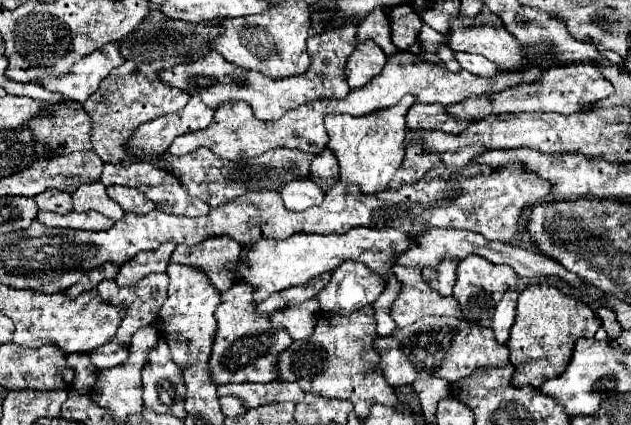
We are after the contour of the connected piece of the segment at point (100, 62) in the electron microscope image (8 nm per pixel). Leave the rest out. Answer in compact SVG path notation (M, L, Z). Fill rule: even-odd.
M112 44L104 46L104 50L94 50L92 54L84 56L80 62L76 62L76 66L72 66L70 74L64 74L64 78L42 78L34 84L84 104L88 96L98 90L100 82L122 62L124 58L120 56L116 44Z

